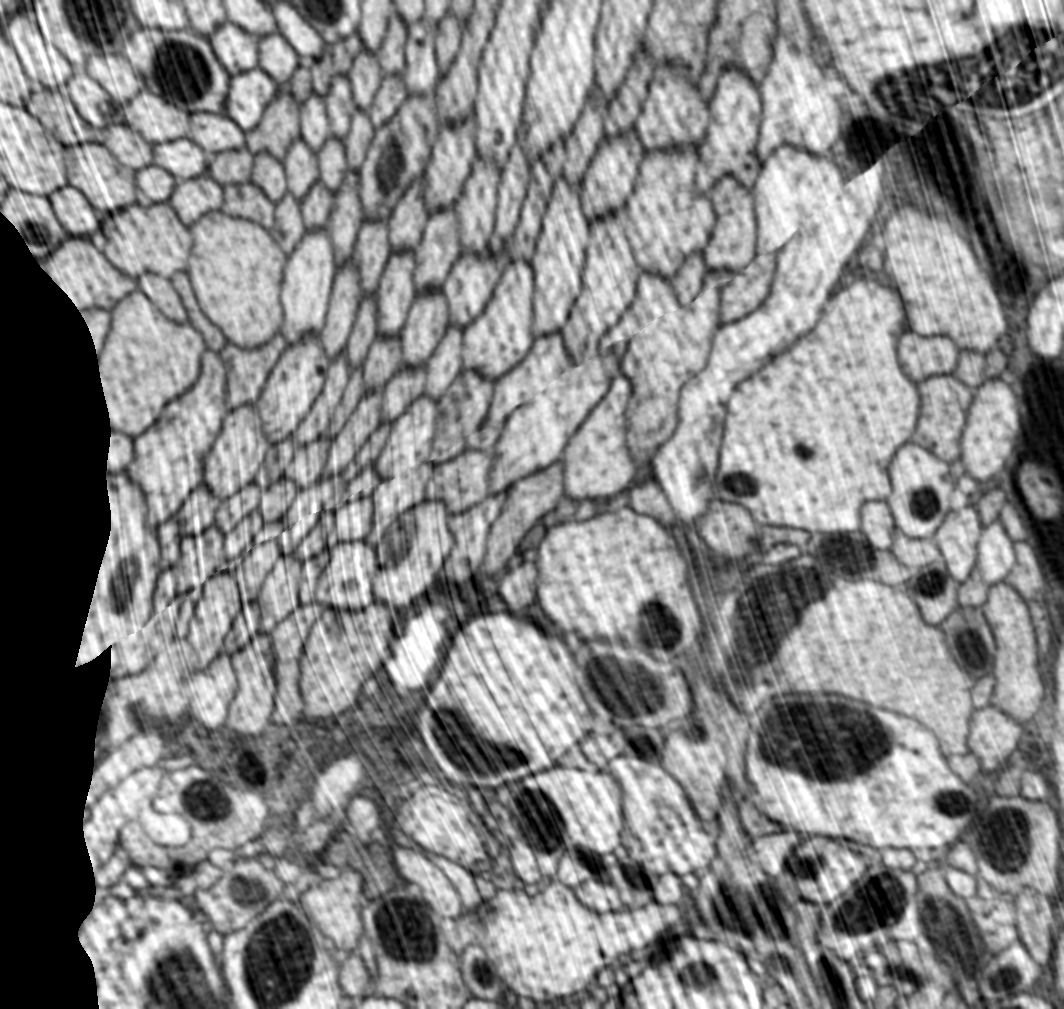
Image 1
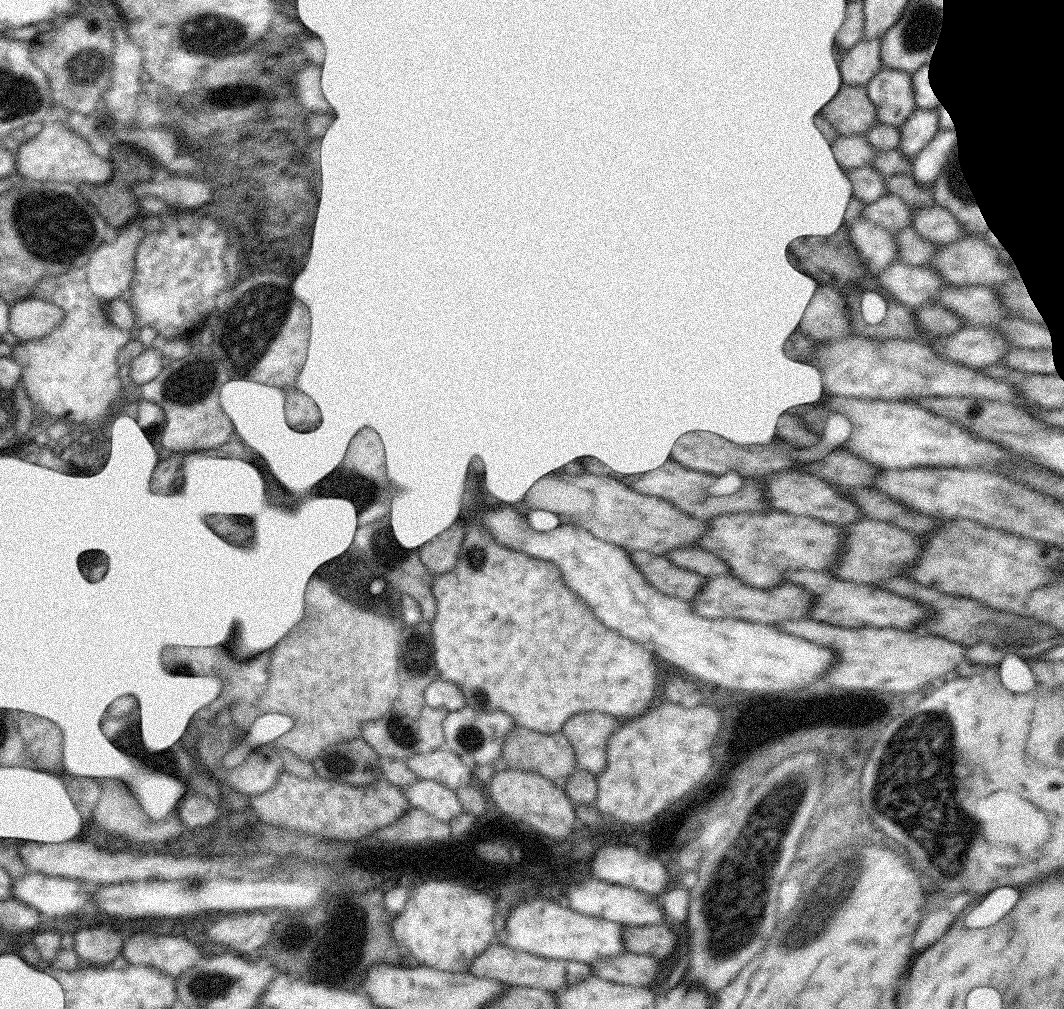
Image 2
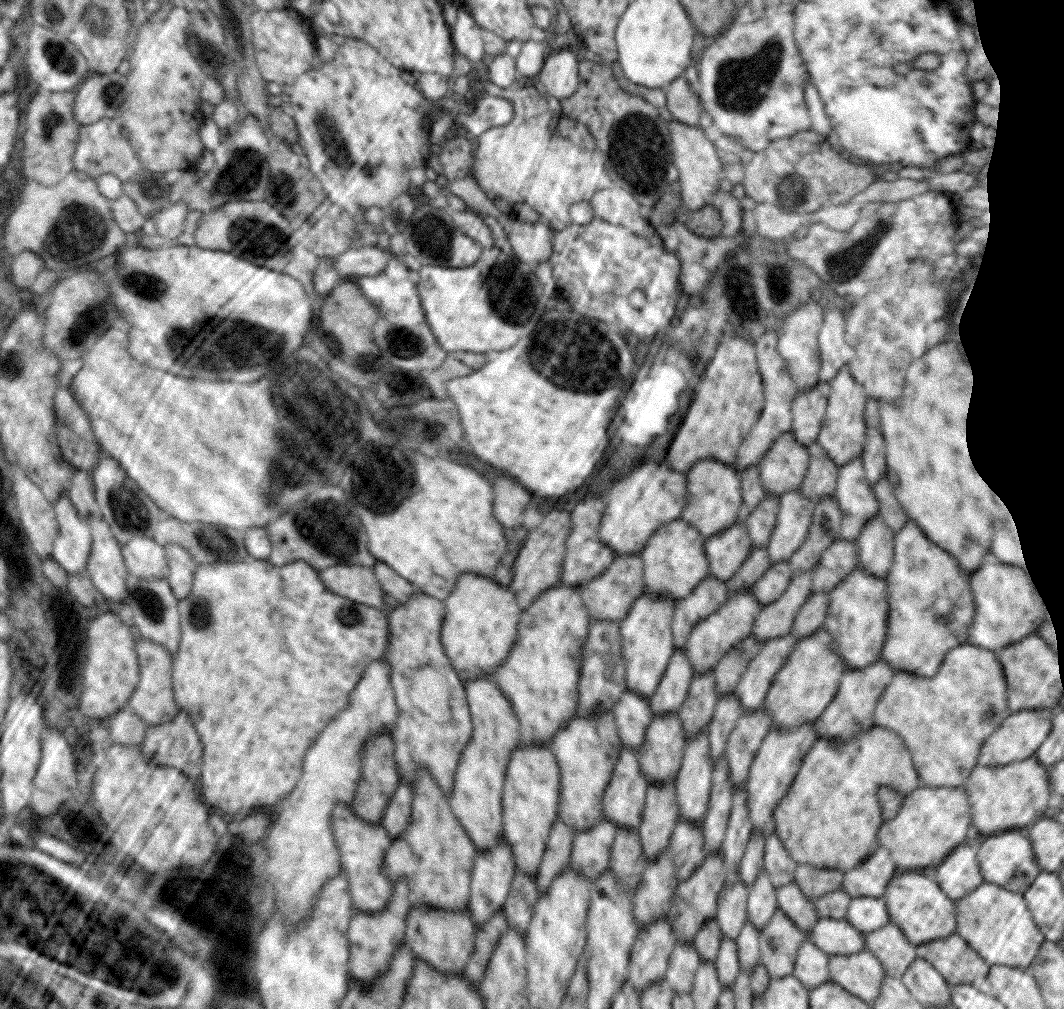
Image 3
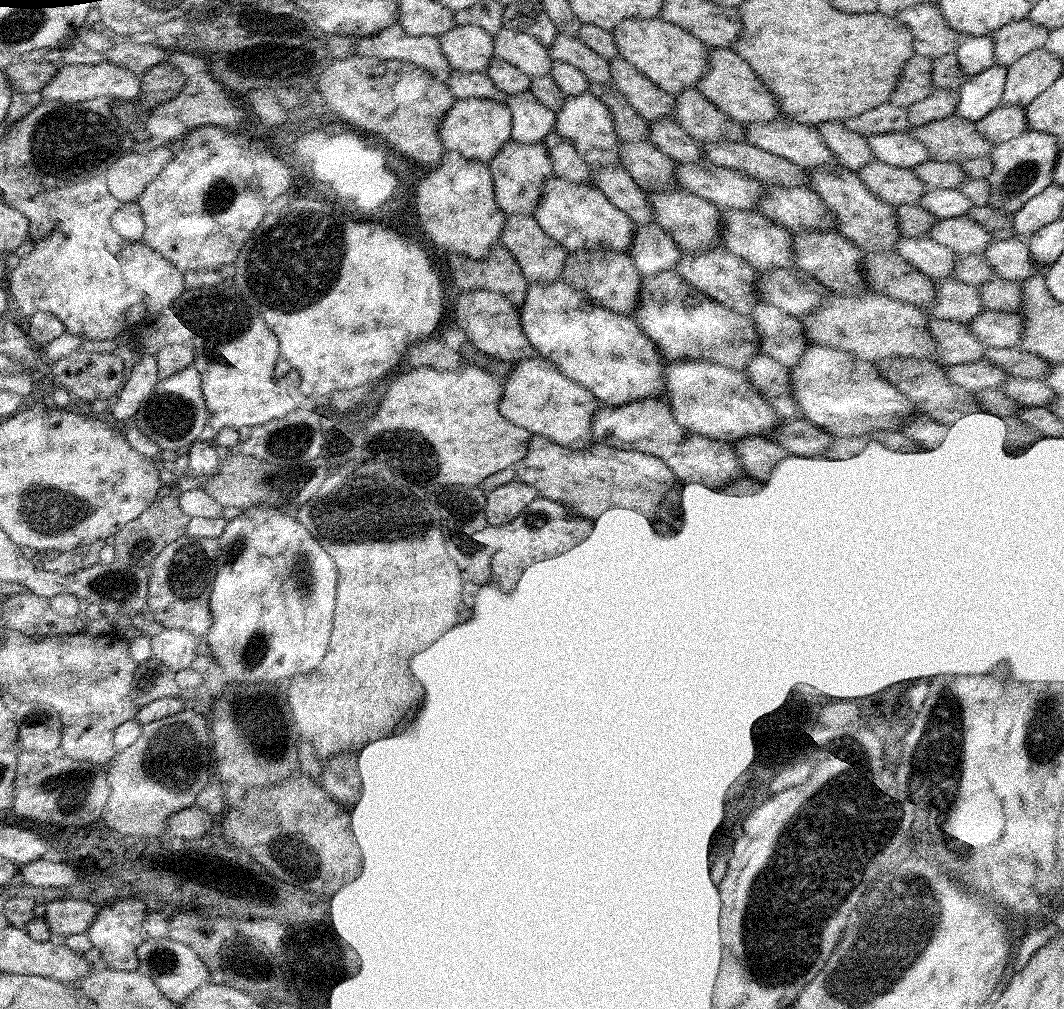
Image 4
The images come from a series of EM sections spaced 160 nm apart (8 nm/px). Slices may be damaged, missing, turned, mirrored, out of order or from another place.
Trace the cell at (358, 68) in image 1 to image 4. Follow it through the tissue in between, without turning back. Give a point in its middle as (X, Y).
(960, 233)

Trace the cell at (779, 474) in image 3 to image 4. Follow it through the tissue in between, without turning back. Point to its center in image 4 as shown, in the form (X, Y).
(471, 48)

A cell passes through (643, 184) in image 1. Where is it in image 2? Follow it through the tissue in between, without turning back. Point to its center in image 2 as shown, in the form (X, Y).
(766, 545)

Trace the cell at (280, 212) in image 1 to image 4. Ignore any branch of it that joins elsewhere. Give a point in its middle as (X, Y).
(890, 118)

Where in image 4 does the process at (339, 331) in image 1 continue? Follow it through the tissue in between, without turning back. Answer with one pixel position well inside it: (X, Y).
(694, 112)

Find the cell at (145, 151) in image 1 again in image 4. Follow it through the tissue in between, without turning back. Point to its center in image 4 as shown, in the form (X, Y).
(1016, 38)

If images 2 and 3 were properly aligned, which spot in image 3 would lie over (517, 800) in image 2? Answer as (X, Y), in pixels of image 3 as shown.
(100, 666)

